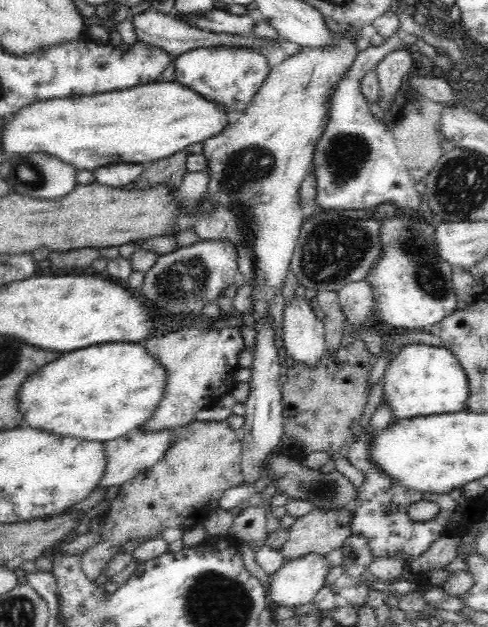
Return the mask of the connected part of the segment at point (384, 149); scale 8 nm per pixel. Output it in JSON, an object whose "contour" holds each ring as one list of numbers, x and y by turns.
{"contour":[[398,29,397,33,385,38,382,46,370,44,365,51,356,53,352,65,336,83,336,90,328,99,328,124,317,140,312,161,319,210,369,210,382,202,397,202,397,206,404,210,417,210,421,206,415,182,409,176,410,170,399,155,388,126,375,120,374,111,364,98,360,83,385,54,403,44,402,35]]}

